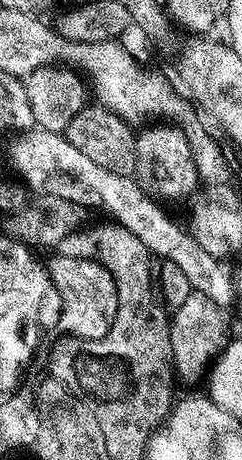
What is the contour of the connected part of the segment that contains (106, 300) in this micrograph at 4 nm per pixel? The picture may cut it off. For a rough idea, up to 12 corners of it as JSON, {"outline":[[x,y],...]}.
{"outline":[[87,258],[48,262],[61,333],[108,336],[116,280]]}

